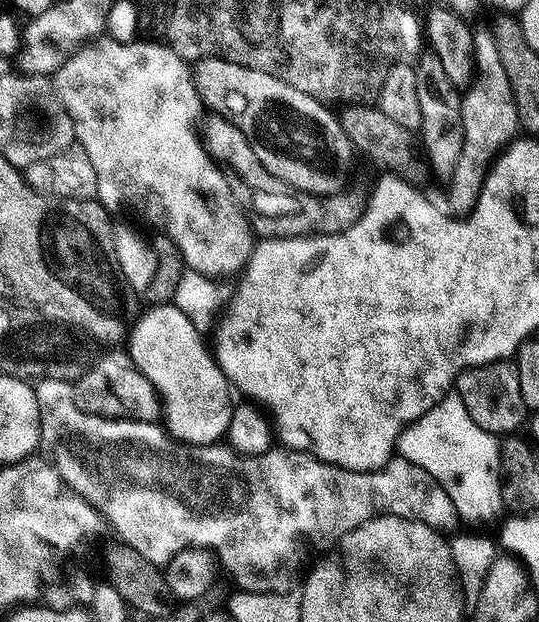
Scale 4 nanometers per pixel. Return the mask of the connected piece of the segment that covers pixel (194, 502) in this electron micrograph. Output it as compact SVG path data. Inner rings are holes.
M41 378L35 383L35 392L38 400L38 412L40 413L40 444L39 449L43 451L53 468L60 474L60 478L75 492L81 494L98 513L103 514L105 523L116 529L116 534L123 545L134 548L147 562L157 568L163 568L175 554L186 548L203 548L211 550L216 555L216 560L221 571L224 570L236 581L236 586L248 594L287 594L293 589L296 582L296 573L300 565L307 558L315 559L325 552L333 549L340 539L345 538L354 528L366 524L371 518L381 518L384 514L398 516L406 520L414 520L426 524L430 528L441 532L455 531L461 525L458 512L446 496L444 489L433 480L422 468L410 464L405 458L396 456L392 461L387 462L381 470L370 472L354 472L341 466L335 466L329 462L323 462L314 457L313 454L303 454L297 450L286 450L273 448L264 454L251 456L238 456L236 451L227 444L215 445L188 445L182 441L176 441L163 425L154 422L136 422L132 418L103 418L100 414L91 414L89 410L81 410L75 397L74 390L69 383L62 380L50 380Z

